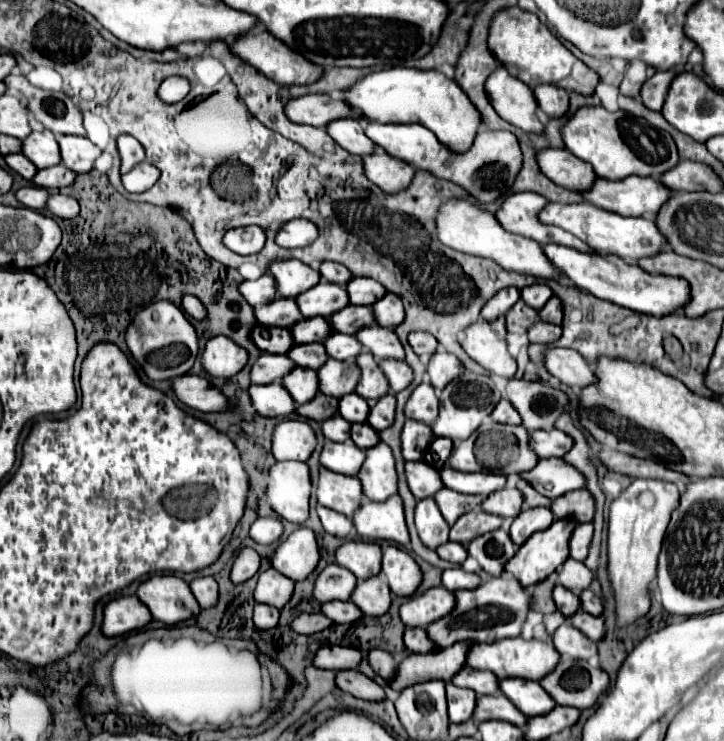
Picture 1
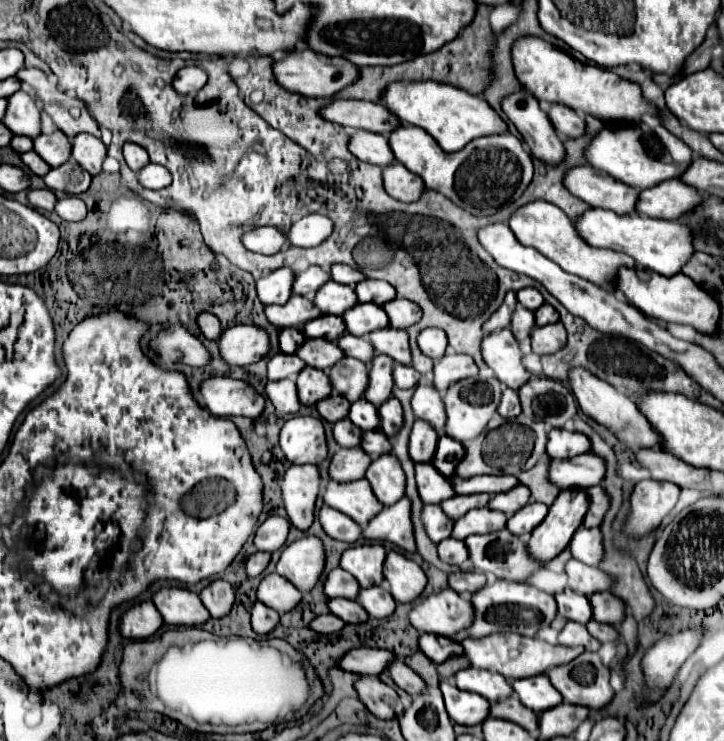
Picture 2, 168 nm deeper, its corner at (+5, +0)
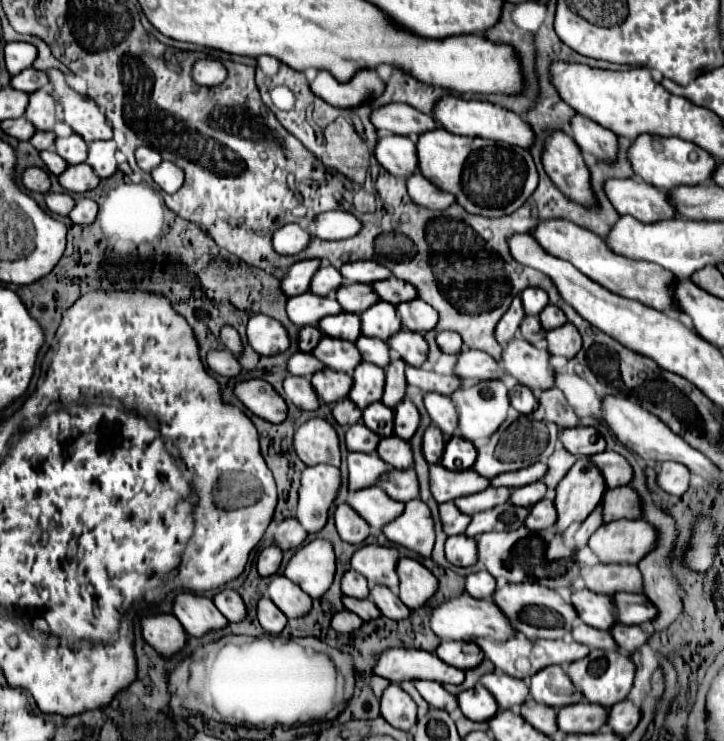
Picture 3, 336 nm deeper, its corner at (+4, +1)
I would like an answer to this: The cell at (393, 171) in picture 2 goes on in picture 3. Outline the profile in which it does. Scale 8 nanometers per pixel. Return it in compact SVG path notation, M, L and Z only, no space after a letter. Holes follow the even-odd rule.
M420 172L412 174L406 182L410 198L424 206L424 208L434 208L434 210L444 210L446 206L456 204L456 198L452 194L446 194L442 190L438 190L434 184L430 184Z

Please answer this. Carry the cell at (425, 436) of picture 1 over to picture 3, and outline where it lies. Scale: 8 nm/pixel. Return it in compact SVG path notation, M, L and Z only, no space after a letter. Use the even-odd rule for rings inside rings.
M430 426L424 434L424 442L422 442L422 450L424 450L424 458L428 460L428 464L440 464L442 460L442 446L444 446L444 434L438 430L438 426Z

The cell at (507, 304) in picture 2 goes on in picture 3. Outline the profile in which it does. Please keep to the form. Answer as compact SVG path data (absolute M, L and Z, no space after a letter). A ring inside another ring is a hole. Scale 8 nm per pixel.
M516 296L516 298L512 300L508 312L502 316L502 320L500 320L498 326L496 326L496 340L498 340L502 346L506 346L506 342L510 342L510 340L514 338L514 334L516 334L516 330L518 330L518 326L520 326L520 322L522 322L524 316L526 316L526 314L524 314L524 308L522 308L522 302L520 302L520 298Z

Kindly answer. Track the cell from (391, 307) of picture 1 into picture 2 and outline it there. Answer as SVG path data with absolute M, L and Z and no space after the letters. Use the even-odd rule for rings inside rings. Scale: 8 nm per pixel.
M393 299L383 305L385 313L389 315L389 325L397 329L407 329L409 325L417 323L421 319L419 305L407 301L407 299Z

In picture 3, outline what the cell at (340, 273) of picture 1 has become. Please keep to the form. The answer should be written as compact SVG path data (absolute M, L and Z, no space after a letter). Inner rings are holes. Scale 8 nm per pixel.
M376 258L344 264L340 268L340 272L342 272L346 282L368 282L368 284L392 276L392 272L380 260L376 260Z

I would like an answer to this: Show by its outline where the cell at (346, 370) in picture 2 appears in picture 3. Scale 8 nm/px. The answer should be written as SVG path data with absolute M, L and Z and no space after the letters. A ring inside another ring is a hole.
M362 362L354 372L354 386L348 394L348 398L358 406L358 408L366 408L370 406L370 402L378 402L382 398L382 390L384 390L384 368L380 366L372 366L370 362Z

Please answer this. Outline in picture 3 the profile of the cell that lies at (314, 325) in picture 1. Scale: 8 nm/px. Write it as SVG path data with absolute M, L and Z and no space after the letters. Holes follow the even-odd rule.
M338 314L338 316L326 316L320 322L320 330L326 336L342 338L348 342L356 342L356 338L362 334L358 326L358 314Z

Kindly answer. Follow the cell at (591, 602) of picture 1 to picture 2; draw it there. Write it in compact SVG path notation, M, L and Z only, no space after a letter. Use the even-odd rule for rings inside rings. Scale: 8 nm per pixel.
M609 591L595 593L595 595L589 597L589 601L591 601L591 607L593 607L593 619L597 619L601 623L615 625L625 615L623 601L617 599L617 597L613 597Z

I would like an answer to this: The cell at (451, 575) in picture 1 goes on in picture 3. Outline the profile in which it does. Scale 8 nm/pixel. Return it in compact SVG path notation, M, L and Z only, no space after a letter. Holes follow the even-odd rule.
M482 570L482 572L476 572L476 574L470 574L466 576L466 592L474 598L492 598L496 590L496 580L492 578L490 572Z

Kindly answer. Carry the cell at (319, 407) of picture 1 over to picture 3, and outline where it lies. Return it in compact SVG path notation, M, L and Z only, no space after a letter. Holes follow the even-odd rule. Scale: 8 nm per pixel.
M350 398L338 400L332 414L334 414L336 422L342 426L352 426L362 418L362 410L358 406L354 406L354 402L350 402Z

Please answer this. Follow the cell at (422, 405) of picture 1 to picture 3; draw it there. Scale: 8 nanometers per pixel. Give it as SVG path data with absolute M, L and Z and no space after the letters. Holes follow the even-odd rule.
M432 392L432 394L426 394L424 404L432 422L444 432L444 436L446 438L454 436L458 428L458 412L454 410L454 402L450 402L450 396Z

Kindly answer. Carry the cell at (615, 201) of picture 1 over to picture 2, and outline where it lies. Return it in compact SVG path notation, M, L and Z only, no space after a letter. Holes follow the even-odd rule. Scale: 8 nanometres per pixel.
M669 179L657 183L649 189L641 189L637 195L637 213L657 219L677 219L685 211L699 205L701 195L697 189L681 183L679 179Z

